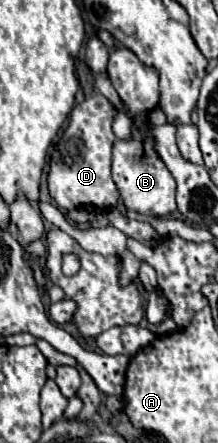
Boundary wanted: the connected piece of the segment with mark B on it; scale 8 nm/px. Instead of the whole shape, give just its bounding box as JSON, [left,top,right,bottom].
[113,125,177,217]

